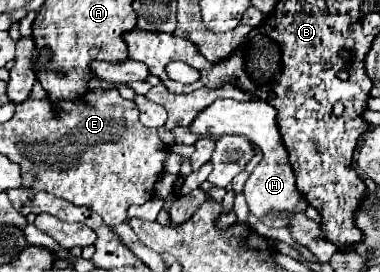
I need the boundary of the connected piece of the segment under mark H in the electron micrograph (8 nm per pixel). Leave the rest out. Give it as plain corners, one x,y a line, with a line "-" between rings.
217,99
215,105
209,105
203,113
195,117
191,123
191,131
199,137
221,137
229,133
243,135
253,143
259,145
263,151
263,161
257,165
257,169
251,173
249,181
245,183
245,197
247,205
253,215
257,215
263,223
269,227
287,227
287,217
273,217
271,211
287,211
287,213
299,213
307,209
307,201
299,197
299,191
295,189
295,173
289,165
289,153
287,147
281,141
281,135
277,131
275,121
277,109
267,105
265,101
233,101
233,99

